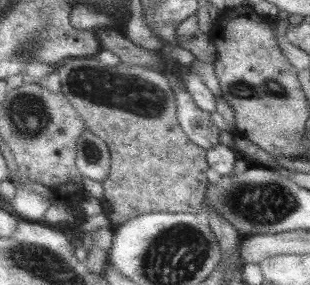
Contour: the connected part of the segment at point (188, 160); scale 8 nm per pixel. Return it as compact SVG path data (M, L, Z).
M87 56L80 58L68 58L66 64L58 68L62 79L62 92L67 95L74 104L76 111L85 119L87 123L87 129L93 131L95 135L101 137L109 146L112 152L112 173L109 178L103 183L104 187L104 198L110 203L110 207L107 207L107 215L111 218L112 223L115 228L124 224L126 221L133 219L141 214L151 213L154 211L170 211L170 212L189 212L189 213L199 213L199 211L204 211L207 206L206 203L206 191L210 186L213 175L211 173L210 163L207 160L208 151L201 148L194 141L191 141L190 137L187 136L185 130L182 129L182 125L179 121L178 115L178 101L176 96L176 91L171 85L169 79L164 74L163 71L153 71L153 69L140 66L140 65L127 65L122 61L112 67L104 65L101 63L99 56Z

